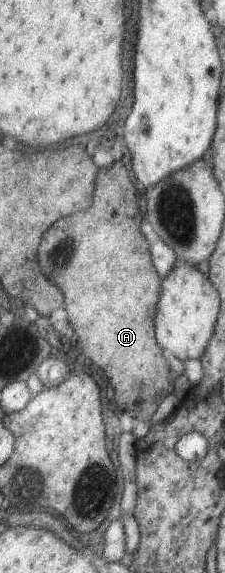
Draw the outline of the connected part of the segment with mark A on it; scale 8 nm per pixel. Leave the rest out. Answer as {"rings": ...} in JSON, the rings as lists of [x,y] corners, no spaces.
{"rings":[[[115,161],[112,163],[111,167],[98,168],[97,175],[94,181],[93,199],[91,200],[91,205],[84,212],[73,213],[73,215],[67,215],[67,217],[61,217],[57,219],[47,231],[43,231],[43,237],[39,241],[39,253],[37,253],[37,261],[43,275],[49,280],[53,281],[65,295],[65,311],[67,311],[67,319],[73,327],[73,331],[77,333],[79,339],[83,339],[83,343],[87,343],[89,347],[85,347],[87,353],[87,359],[91,363],[97,365],[103,373],[107,376],[108,382],[112,387],[114,393],[113,398],[117,404],[117,409],[120,412],[129,411],[132,417],[137,419],[137,421],[149,422],[151,415],[157,409],[159,402],[170,392],[172,392],[172,384],[170,378],[172,377],[171,370],[168,367],[168,362],[165,357],[163,357],[161,350],[162,347],[157,343],[155,339],[154,331],[154,315],[155,315],[155,305],[159,299],[159,289],[161,280],[153,267],[152,259],[149,259],[150,249],[147,247],[147,241],[145,237],[141,235],[139,231],[139,225],[141,225],[142,220],[141,211],[139,211],[139,205],[137,204],[137,191],[135,185],[129,179],[129,173],[125,168],[125,165],[121,161]]]}

